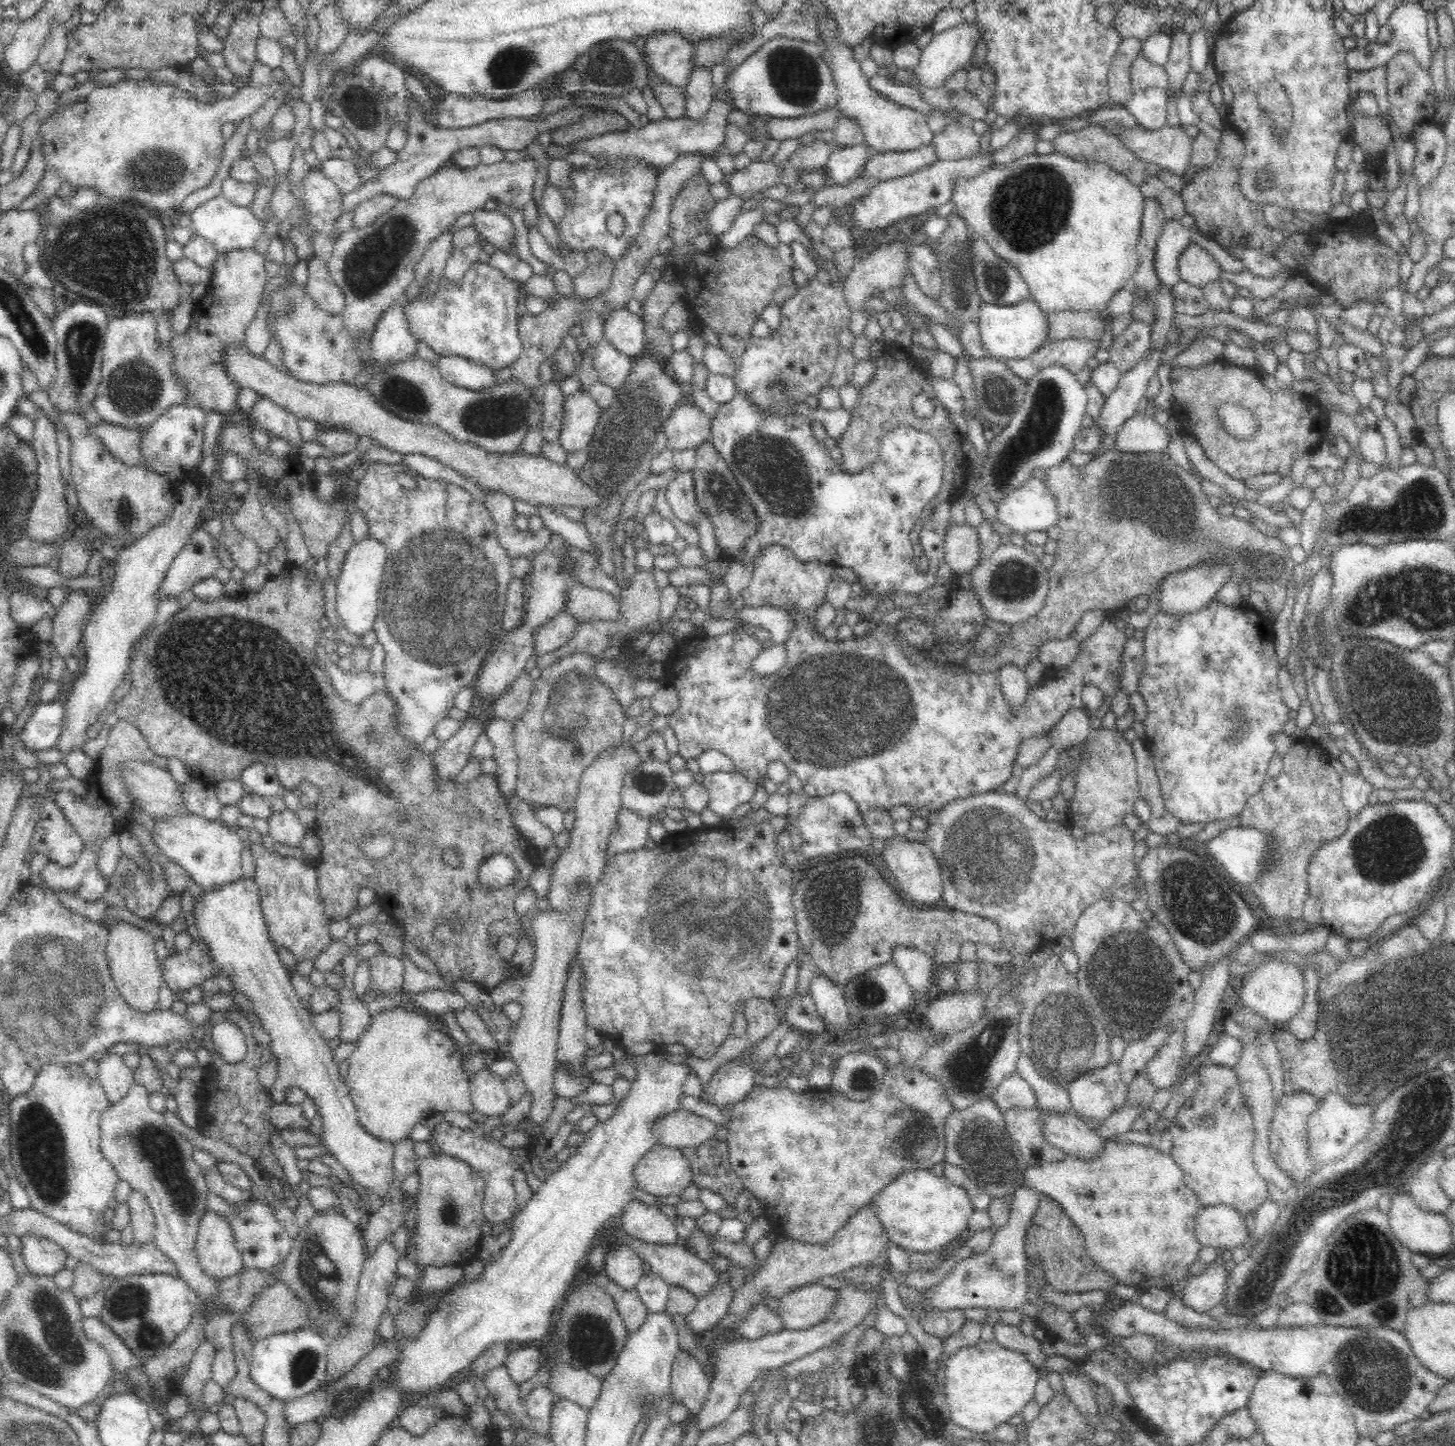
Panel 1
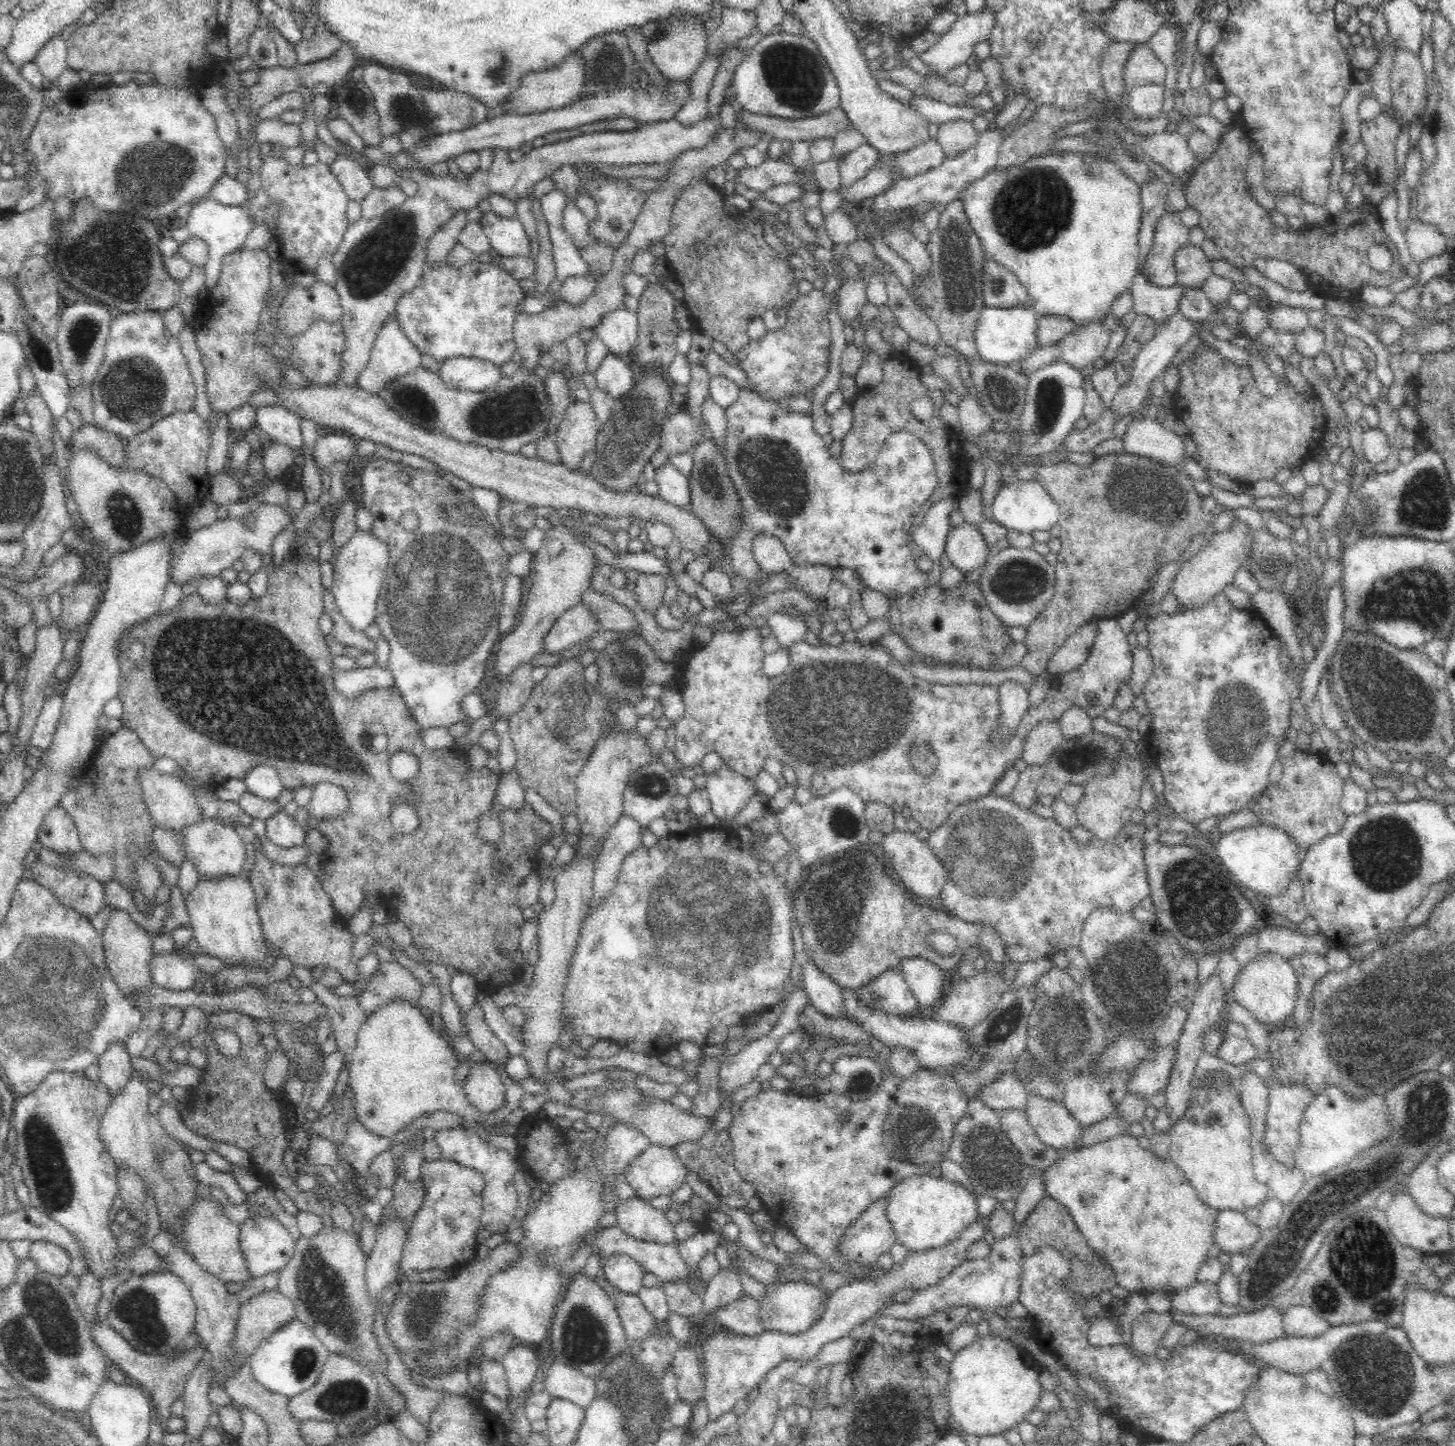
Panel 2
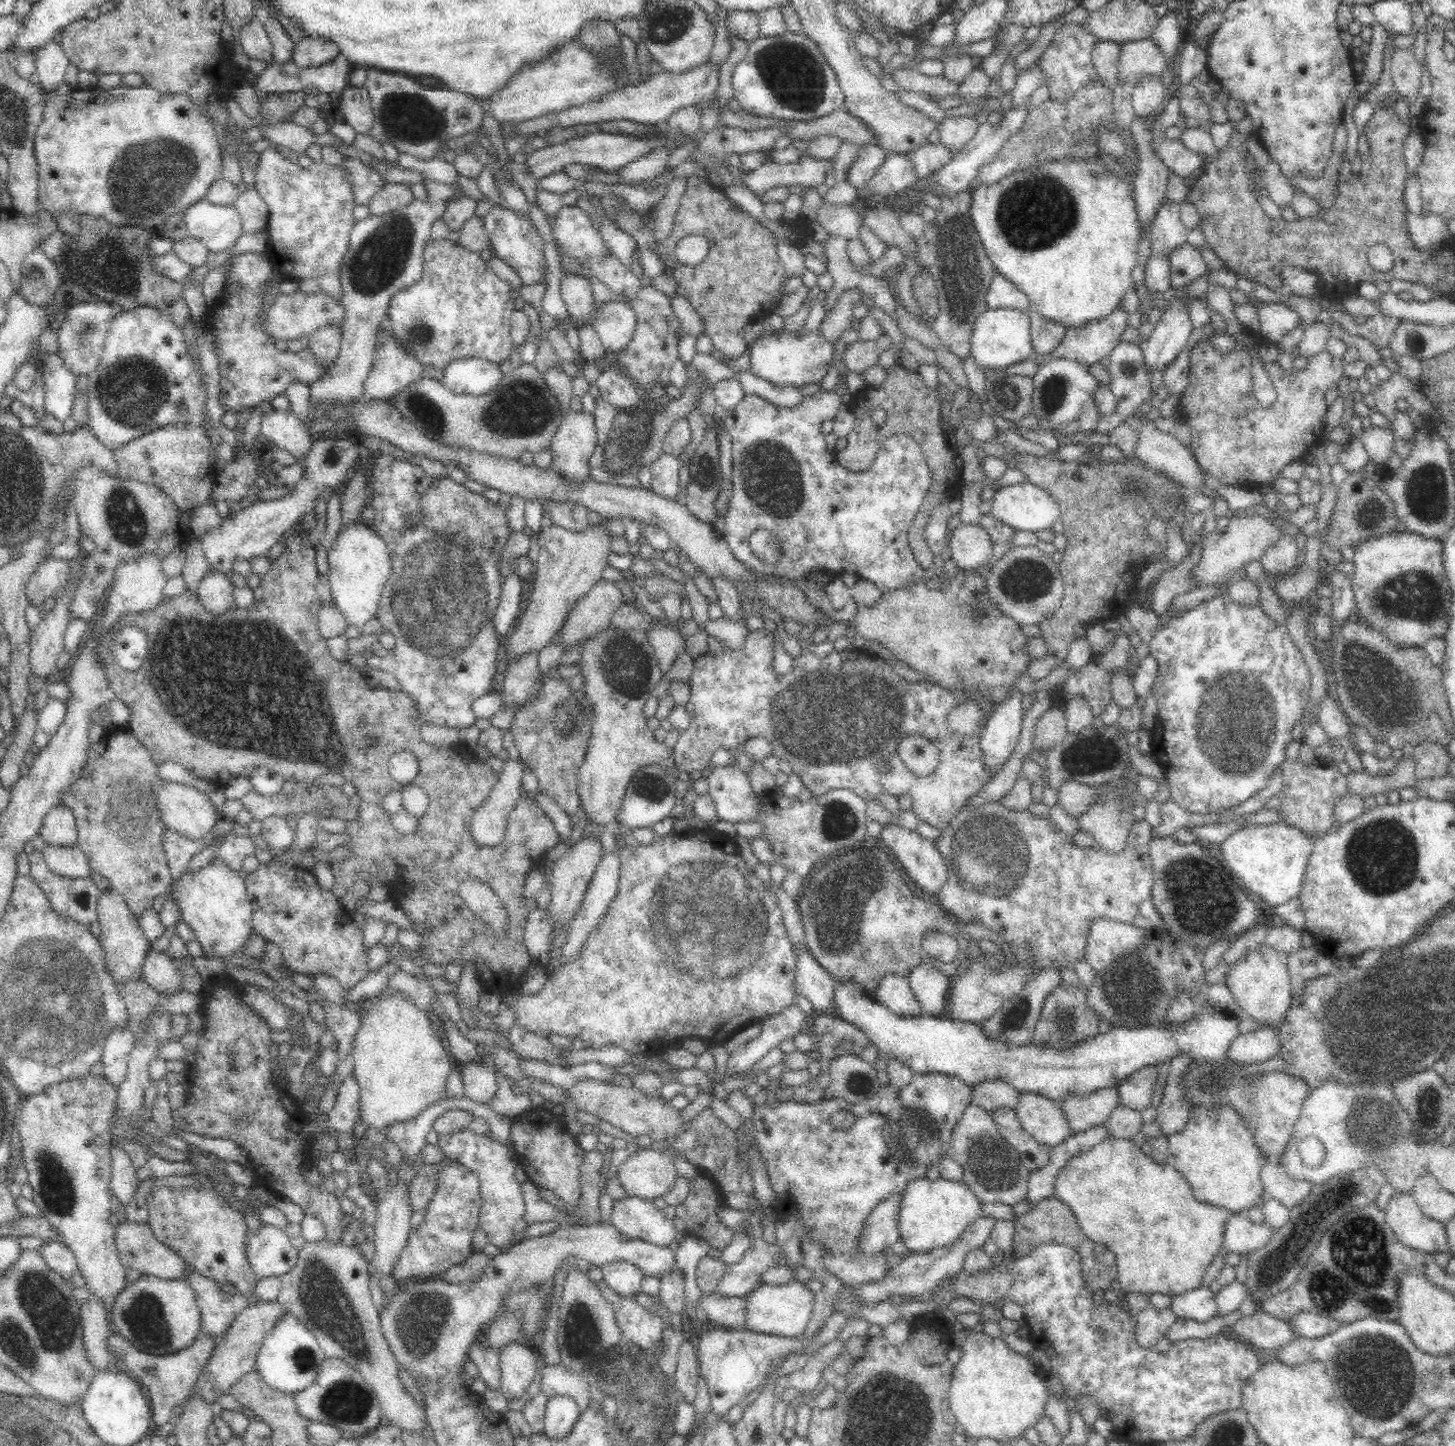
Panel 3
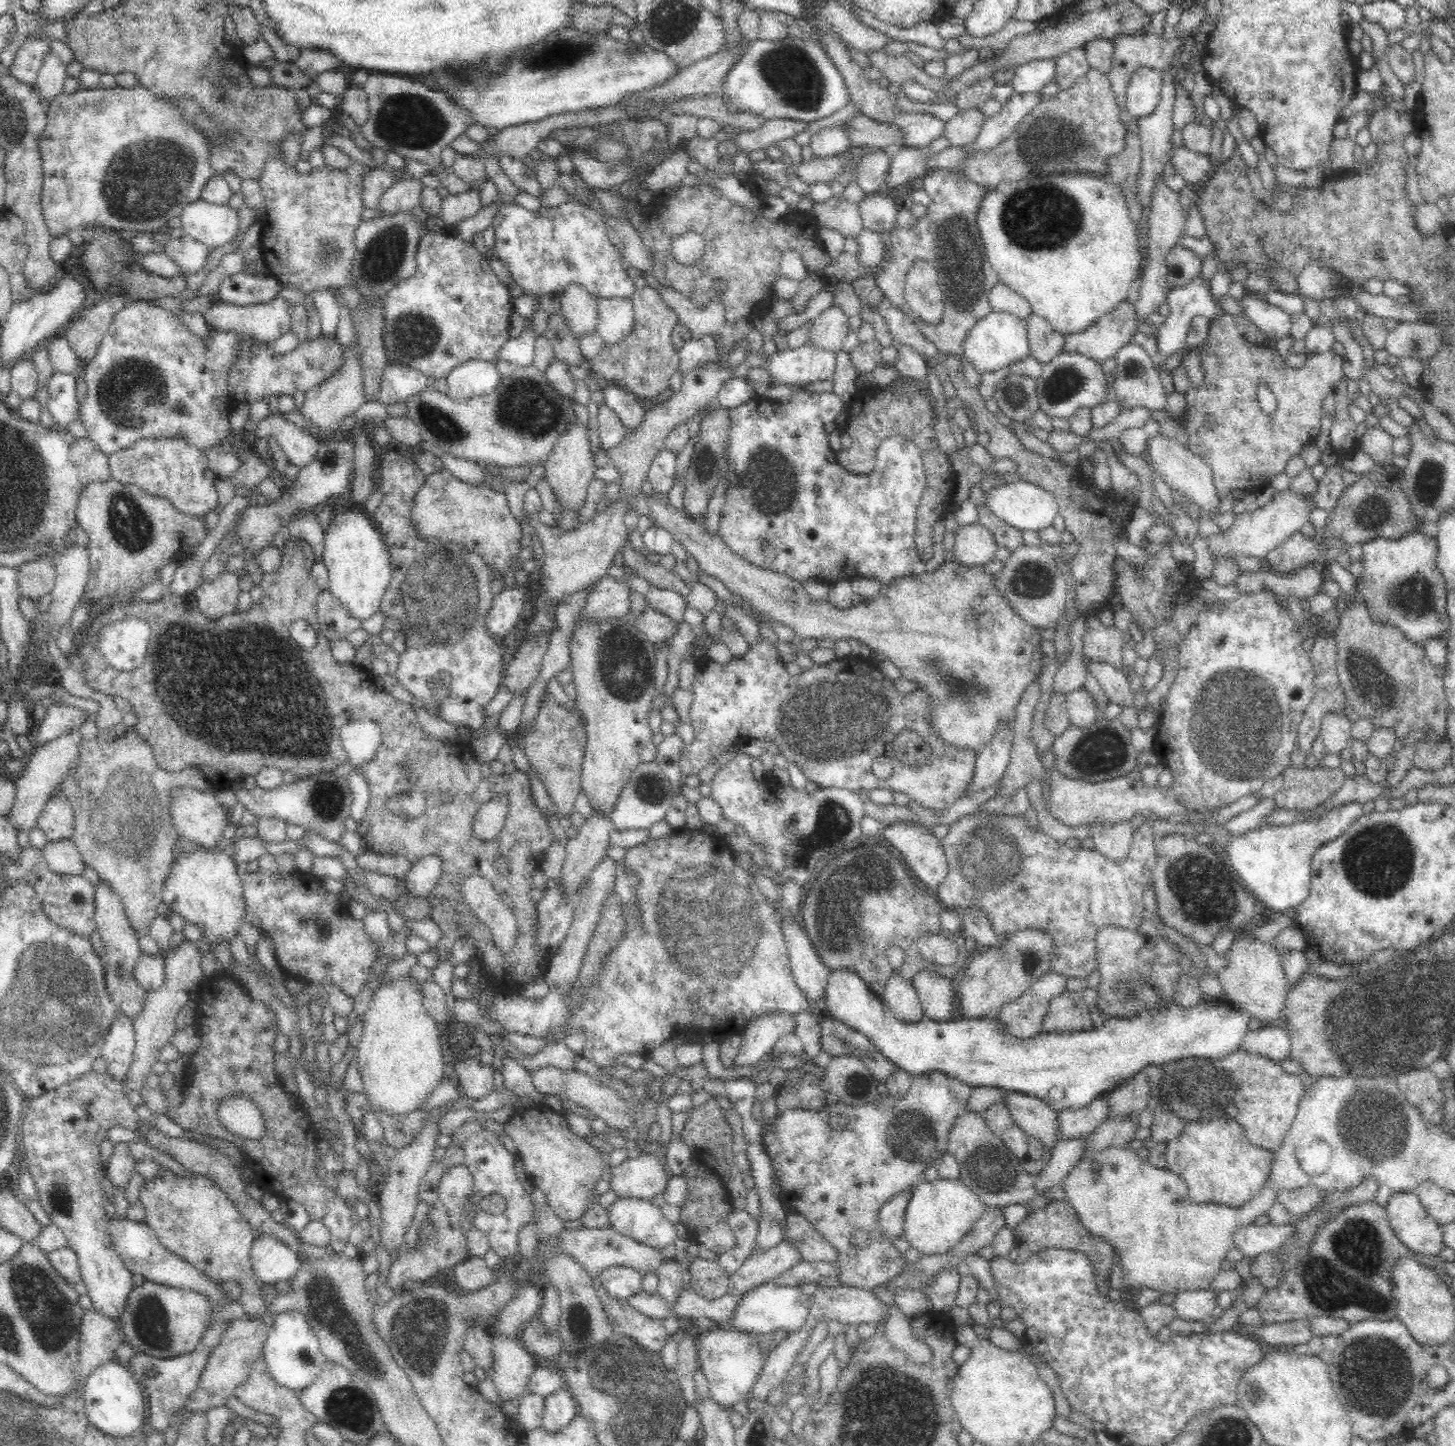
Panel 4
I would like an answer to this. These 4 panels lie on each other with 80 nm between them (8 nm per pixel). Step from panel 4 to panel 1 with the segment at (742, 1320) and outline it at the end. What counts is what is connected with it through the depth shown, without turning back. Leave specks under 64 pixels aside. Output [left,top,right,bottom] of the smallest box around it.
[772,1283,837,1330]

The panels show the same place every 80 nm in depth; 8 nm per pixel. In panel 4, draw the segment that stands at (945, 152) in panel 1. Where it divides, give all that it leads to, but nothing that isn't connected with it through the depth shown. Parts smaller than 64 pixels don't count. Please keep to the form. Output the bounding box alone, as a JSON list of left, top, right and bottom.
[944,107,985,147]

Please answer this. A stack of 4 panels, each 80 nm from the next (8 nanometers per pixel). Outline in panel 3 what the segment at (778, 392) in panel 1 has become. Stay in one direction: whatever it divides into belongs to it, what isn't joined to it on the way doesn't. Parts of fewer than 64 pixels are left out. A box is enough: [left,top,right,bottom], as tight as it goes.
[750,331,833,388]

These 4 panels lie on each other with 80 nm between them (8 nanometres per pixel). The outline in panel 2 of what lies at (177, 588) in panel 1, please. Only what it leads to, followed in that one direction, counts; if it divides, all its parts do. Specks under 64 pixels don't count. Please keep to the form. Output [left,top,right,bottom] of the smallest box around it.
[170,503,297,584]

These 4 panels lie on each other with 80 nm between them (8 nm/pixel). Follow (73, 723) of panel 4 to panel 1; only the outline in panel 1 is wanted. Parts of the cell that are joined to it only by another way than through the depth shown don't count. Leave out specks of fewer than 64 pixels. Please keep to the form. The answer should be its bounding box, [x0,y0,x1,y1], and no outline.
[21,697,64,750]

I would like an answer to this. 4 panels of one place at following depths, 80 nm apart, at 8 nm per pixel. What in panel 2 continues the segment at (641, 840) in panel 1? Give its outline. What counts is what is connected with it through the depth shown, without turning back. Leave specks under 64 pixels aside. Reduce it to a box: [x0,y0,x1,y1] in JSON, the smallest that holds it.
[580,815,643,930]

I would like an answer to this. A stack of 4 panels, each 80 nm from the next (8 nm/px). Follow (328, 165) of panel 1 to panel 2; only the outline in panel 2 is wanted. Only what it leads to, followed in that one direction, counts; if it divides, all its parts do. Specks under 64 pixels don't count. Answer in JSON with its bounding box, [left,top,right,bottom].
[331,155,376,203]

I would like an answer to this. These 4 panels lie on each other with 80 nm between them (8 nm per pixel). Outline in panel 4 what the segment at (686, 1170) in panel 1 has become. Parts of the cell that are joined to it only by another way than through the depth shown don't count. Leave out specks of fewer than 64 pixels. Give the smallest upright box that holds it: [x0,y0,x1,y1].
[610,1153,666,1200]

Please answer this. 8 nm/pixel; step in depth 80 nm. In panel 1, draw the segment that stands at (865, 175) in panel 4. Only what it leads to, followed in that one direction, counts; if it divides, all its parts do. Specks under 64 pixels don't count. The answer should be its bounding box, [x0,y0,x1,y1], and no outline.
[825,144,874,185]

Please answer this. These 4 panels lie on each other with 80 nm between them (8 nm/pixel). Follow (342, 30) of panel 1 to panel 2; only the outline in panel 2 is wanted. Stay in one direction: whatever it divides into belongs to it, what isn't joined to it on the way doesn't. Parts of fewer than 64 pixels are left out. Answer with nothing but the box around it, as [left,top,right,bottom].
[295,23,341,65]

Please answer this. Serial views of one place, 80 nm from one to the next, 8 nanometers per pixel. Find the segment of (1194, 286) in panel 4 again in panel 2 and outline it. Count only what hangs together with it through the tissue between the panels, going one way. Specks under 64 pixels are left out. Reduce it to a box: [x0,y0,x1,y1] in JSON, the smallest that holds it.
[1110,310,1195,419]

